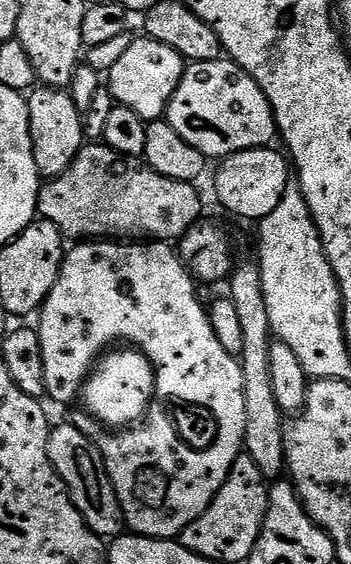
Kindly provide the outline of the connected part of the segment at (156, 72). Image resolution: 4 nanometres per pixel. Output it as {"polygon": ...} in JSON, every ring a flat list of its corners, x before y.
{"polygon":[[145,35,139,37,139,41,138,38,131,40,127,53,117,61,116,67,110,69,108,88,117,104,132,107,136,115,149,123,165,118,166,109,182,78,184,58,164,43]]}

